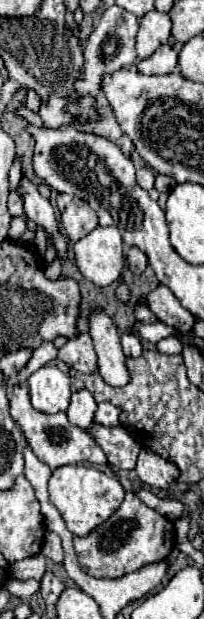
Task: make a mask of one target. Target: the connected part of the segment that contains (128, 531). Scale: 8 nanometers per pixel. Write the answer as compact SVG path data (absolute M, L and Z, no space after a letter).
M133 491L125 495L121 507L99 527L95 527L87 537L75 537L75 553L79 565L91 577L117 579L127 573L141 569L143 565L163 561L177 543L173 521L169 521L159 511L147 507Z

